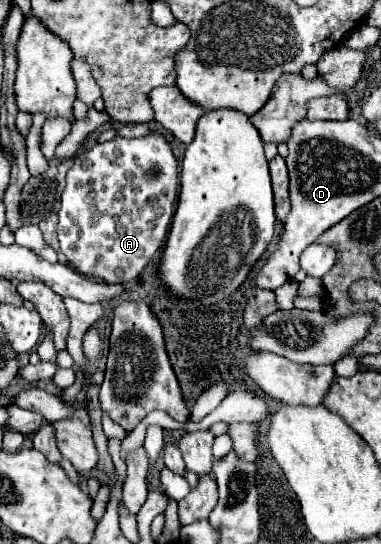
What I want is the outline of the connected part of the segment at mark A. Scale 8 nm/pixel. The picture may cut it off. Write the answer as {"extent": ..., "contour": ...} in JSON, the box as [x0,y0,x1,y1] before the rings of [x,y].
{"extent":[58,133,178,283],"contour":[[[150,133],[142,139],[118,137],[106,143],[96,143],[80,157],[74,157],[74,165],[66,175],[66,187],[58,211],[60,251],[82,275],[104,283],[128,283],[142,273],[156,251],[166,243],[176,197],[178,163],[168,141],[160,133]]]}

